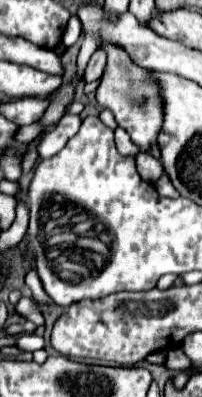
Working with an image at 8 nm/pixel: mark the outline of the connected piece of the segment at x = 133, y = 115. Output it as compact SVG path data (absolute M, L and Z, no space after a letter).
M100 45L100 49L106 51L106 67L104 75L100 79L100 85L96 89L96 101L100 107L110 109L116 117L116 123L128 131L132 141L138 145L140 151L148 151L158 145L156 137L160 133L160 125L164 123L164 101L160 101L160 89L148 81L150 69L140 69L138 65L132 65L132 59L120 45Z

